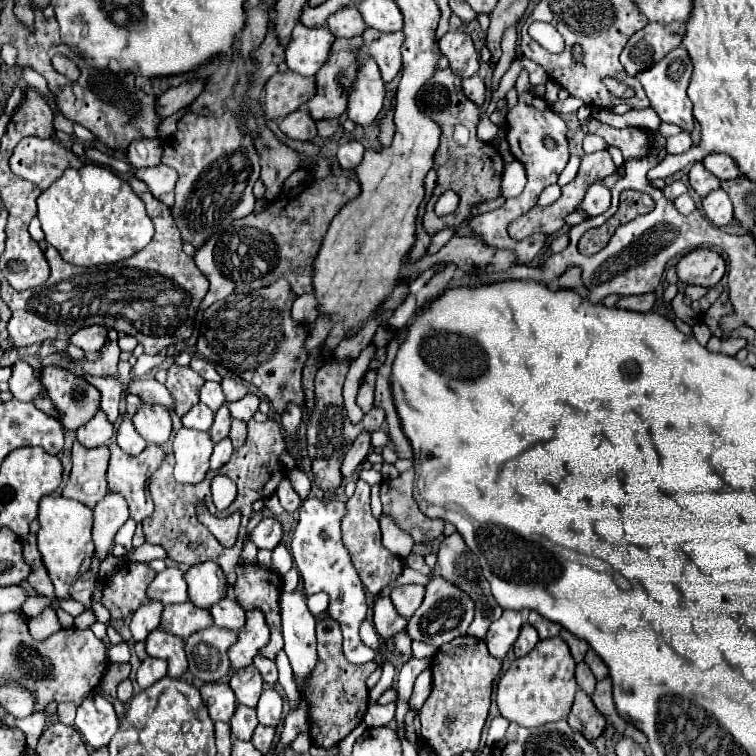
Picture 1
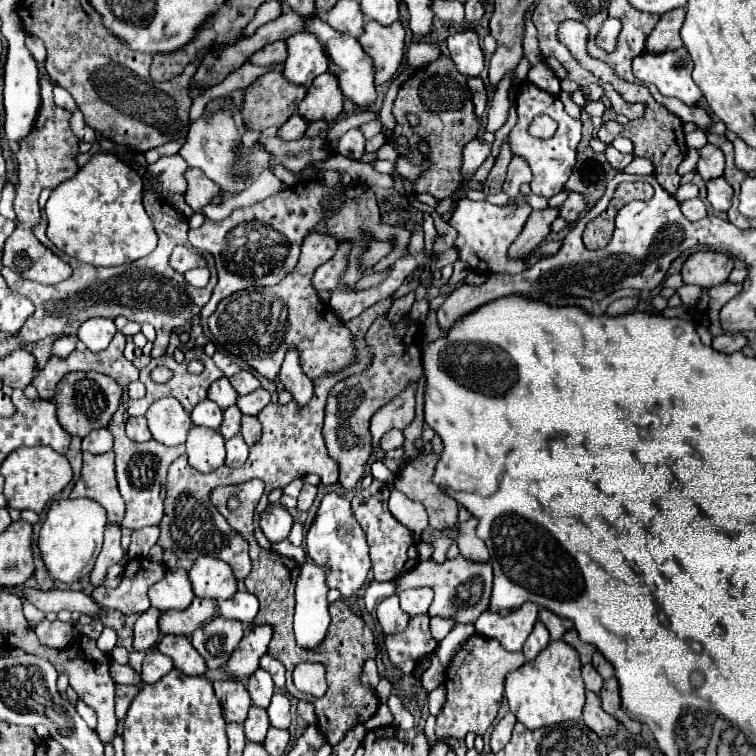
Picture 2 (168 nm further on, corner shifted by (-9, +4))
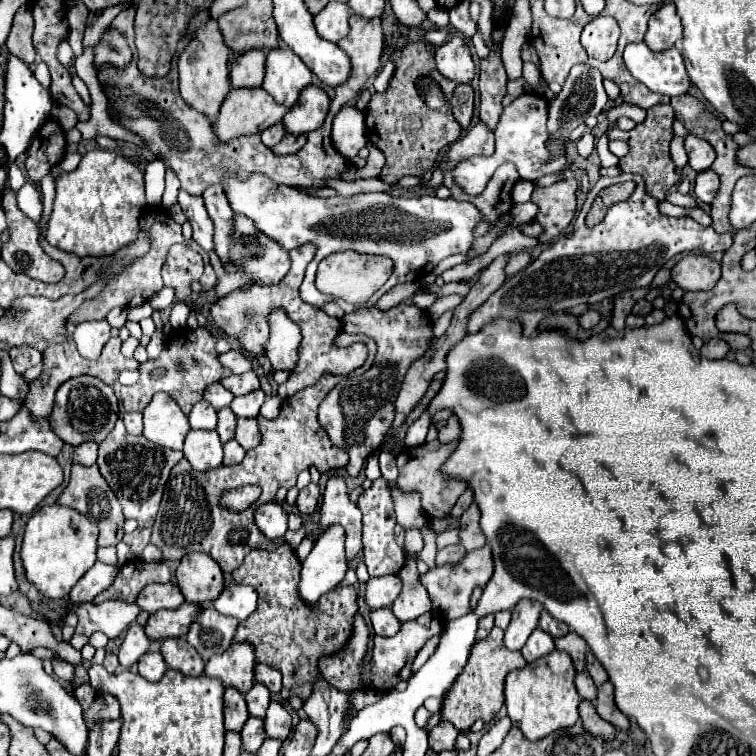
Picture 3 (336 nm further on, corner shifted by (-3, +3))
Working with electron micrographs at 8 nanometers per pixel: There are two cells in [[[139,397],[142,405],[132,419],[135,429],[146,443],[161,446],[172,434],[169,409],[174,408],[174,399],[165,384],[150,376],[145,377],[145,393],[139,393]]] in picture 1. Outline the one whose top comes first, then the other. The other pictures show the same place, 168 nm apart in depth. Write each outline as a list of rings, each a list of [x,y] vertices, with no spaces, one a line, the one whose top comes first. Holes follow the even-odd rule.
[[[150,376],[145,377],[145,393],[139,393],[142,404],[159,404],[168,409],[174,408],[174,399],[171,399],[165,384]]]
[[[142,404],[132,421],[135,429],[148,444],[163,445],[173,429],[170,410],[159,404]]]

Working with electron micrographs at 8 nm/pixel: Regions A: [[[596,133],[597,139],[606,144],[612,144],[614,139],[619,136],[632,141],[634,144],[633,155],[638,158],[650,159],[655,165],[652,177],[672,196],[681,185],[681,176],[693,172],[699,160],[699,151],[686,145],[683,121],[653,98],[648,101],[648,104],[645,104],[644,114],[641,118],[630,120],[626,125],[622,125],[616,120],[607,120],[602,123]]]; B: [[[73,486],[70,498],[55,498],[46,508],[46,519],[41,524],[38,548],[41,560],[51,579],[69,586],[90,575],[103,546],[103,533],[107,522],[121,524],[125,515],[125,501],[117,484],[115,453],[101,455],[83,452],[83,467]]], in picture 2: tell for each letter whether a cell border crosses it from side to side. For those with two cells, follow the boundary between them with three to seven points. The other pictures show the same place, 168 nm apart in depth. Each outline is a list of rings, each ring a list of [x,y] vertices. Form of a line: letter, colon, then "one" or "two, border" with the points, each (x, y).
A: two, border (688, 147), (676, 169), (681, 175)
B: two, border (70, 498), (87, 497), (94, 500), (105, 510), (107, 521)

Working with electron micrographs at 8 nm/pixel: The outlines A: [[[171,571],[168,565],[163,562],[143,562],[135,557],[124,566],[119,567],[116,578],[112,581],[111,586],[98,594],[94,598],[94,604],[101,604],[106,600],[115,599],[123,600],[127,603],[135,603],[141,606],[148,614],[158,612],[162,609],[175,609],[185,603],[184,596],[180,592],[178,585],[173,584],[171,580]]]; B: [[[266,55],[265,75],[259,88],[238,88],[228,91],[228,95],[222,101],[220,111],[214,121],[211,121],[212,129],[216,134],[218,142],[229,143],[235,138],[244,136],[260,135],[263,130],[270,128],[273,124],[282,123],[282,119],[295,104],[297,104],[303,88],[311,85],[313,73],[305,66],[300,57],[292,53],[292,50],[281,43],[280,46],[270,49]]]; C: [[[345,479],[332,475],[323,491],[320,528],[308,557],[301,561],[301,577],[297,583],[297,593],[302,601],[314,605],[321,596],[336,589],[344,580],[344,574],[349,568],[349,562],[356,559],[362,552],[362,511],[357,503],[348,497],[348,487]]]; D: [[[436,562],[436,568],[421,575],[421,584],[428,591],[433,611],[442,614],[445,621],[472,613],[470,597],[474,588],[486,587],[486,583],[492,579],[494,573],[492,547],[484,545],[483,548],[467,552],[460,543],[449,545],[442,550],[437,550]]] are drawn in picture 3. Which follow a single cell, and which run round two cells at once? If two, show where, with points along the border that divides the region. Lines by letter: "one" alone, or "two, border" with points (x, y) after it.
A: two, border (170, 582), (149, 583), (135, 598), (135, 602)
B: two, border (261, 86), (277, 103), (289, 108)
C: two, border (318, 535), (331, 524), (339, 524), (344, 530), (344, 554), (349, 561)
D: two, border (467, 552), (463, 560), (458, 563), (453, 565), (437, 565)

